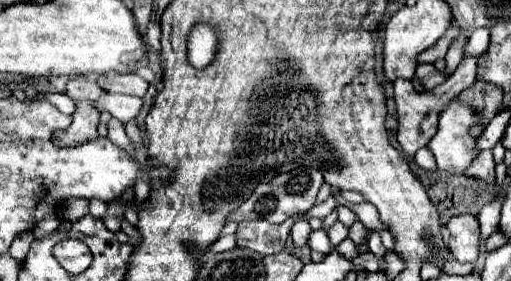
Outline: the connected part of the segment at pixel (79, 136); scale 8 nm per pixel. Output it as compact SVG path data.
M78 101L72 125L64 131L58 131L54 135L54 143L66 147L66 145L78 145L84 141L94 141L98 137L98 131L96 131L98 119L100 119L100 109L96 109L94 103Z

